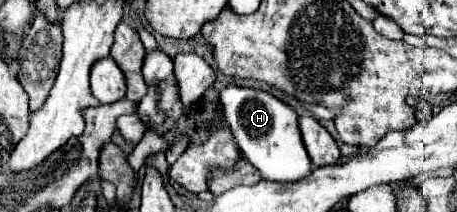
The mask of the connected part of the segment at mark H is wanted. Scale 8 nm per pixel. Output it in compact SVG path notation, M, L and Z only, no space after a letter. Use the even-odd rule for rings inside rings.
M226 86L220 92L220 106L244 158L260 172L262 180L288 184L300 182L312 174L312 164L298 130L298 116L290 106L268 92L238 86Z

